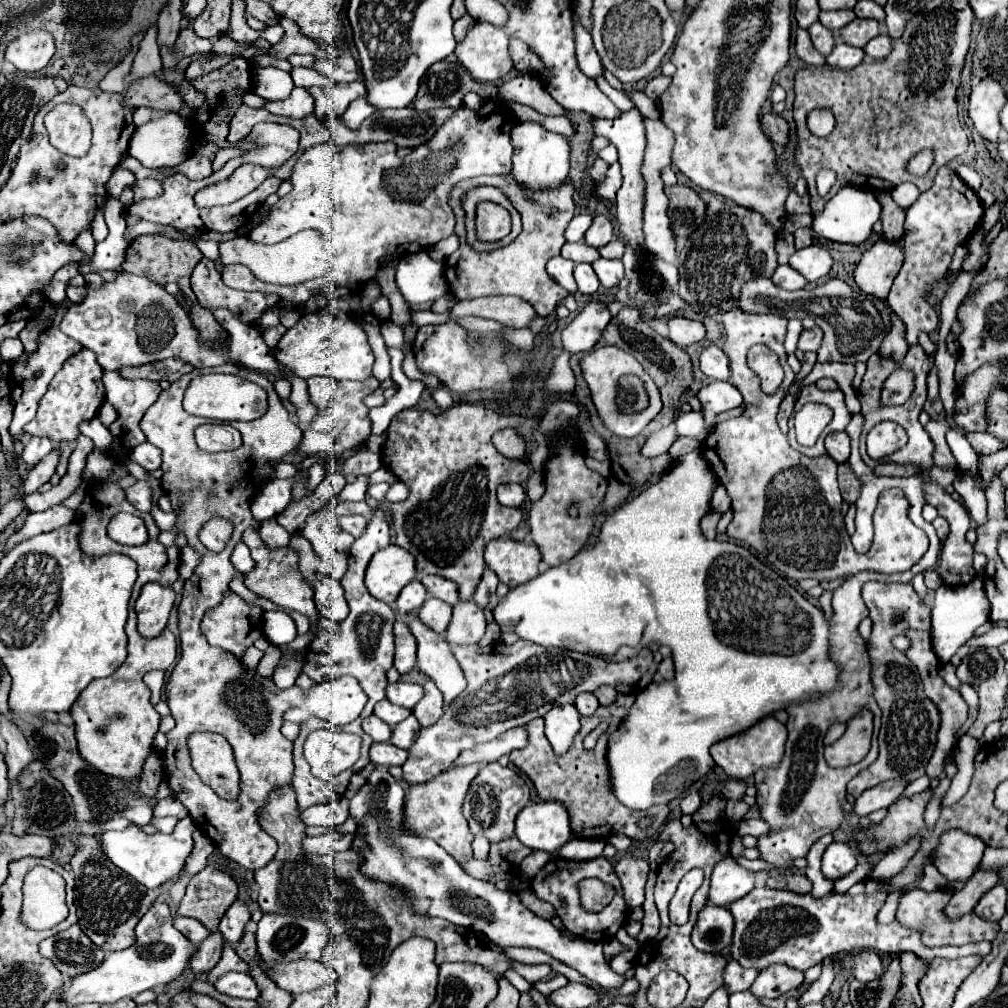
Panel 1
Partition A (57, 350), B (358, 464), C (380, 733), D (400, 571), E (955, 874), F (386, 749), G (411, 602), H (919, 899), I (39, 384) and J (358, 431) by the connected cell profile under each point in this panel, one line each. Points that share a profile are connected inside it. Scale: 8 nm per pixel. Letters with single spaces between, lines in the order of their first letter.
A I
B
C
D
E
F
G
H
J

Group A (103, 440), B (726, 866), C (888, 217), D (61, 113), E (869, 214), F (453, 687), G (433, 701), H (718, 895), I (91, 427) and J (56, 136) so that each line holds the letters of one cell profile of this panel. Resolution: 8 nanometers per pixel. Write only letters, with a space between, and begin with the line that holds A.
A I
B H
C
D J
E
F
G

